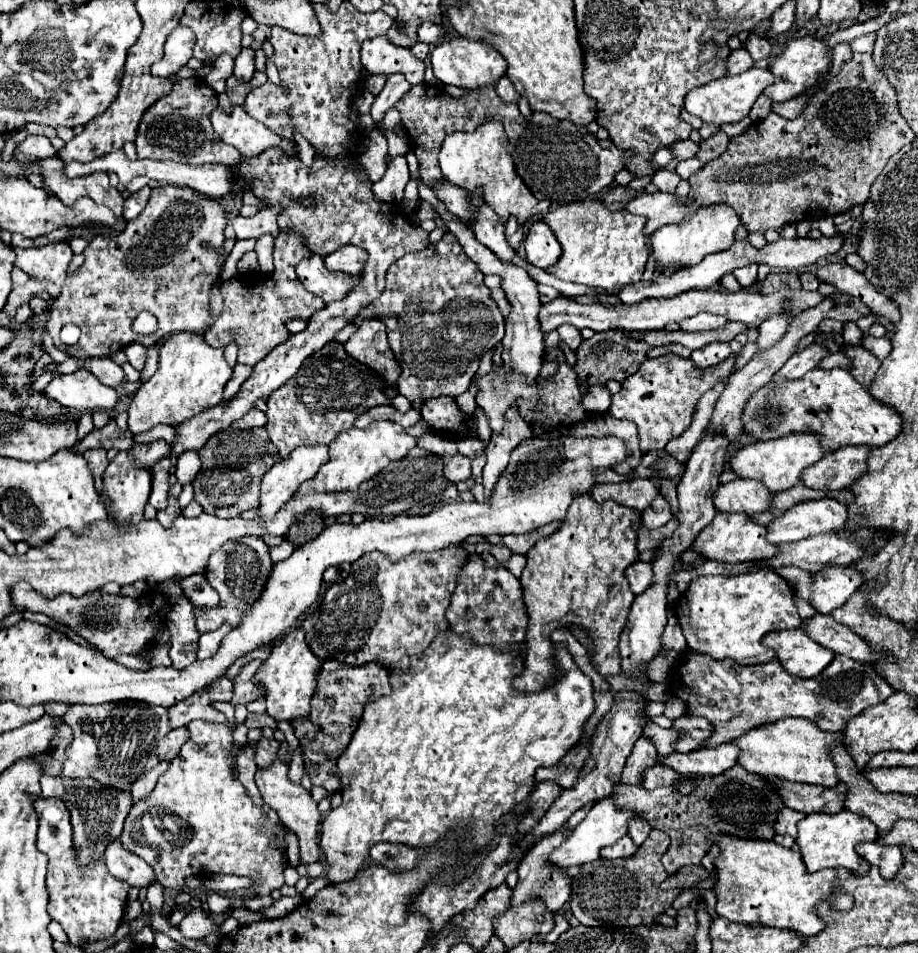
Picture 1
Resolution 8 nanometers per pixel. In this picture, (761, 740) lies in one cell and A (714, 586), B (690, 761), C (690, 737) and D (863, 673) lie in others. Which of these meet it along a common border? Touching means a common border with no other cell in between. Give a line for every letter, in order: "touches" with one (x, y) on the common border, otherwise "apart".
A: apart
B: touches (738, 748)
C: apart
D: touches (790, 717)

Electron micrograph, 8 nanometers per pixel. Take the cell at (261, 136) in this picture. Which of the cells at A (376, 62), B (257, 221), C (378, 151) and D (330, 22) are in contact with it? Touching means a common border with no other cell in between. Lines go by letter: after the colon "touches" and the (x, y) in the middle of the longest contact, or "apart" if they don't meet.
A: apart
B: apart
C: apart
D: touches (264, 123)

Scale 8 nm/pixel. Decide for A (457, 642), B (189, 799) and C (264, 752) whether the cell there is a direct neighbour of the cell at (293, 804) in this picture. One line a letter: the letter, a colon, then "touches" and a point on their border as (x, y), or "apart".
A: touches (319, 837)
B: touches (278, 816)
C: touches (269, 766)

